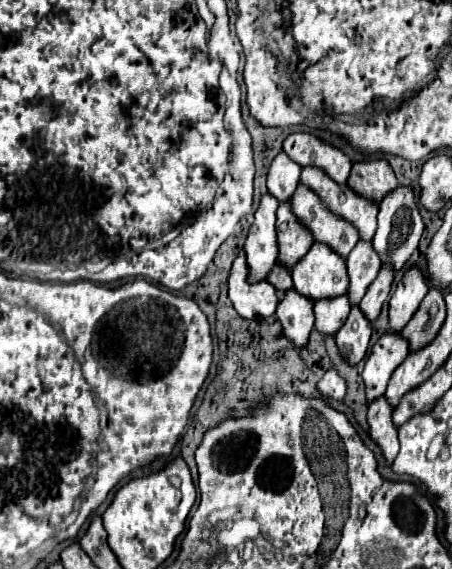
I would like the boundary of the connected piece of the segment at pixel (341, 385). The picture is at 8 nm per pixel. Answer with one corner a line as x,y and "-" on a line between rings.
328,369
326,375
318,383
318,391
320,391
320,395
324,395
328,399
340,401
346,395
346,383
334,369

